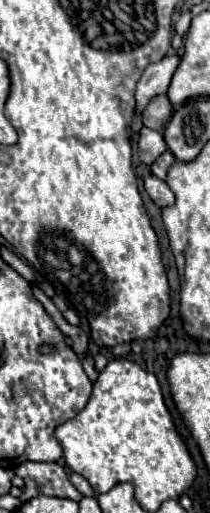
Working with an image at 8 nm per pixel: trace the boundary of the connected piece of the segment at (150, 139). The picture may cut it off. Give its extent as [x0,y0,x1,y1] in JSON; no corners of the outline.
[138,128,166,164]

